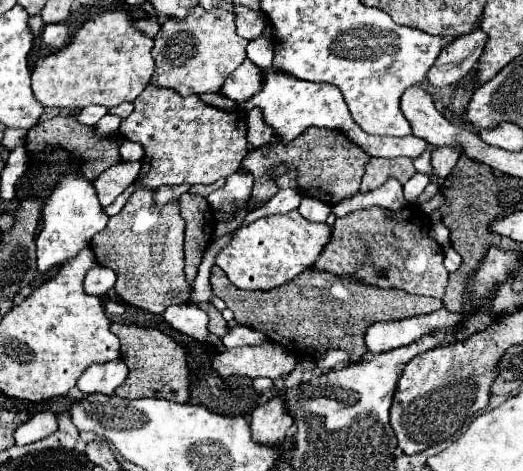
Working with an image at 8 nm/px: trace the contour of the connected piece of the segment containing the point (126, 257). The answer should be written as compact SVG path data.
M137 188L123 210L109 218L105 230L91 238L91 250L101 266L115 270L117 296L137 308L153 314L163 314L171 304L189 302L189 284L183 272L183 230L185 222L179 214L179 202L171 200L165 206L155 204L155 190Z

